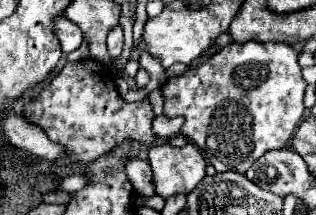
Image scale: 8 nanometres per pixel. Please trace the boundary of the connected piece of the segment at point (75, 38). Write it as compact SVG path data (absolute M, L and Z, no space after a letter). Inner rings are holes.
M62 18L62 20L58 20L56 22L58 26L58 38L60 38L60 42L62 42L62 50L68 54L68 52L72 52L72 50L76 50L80 44L82 44L82 40L84 40L84 36L82 36L82 30L76 26L76 24L72 24L70 20L66 20L66 18Z

